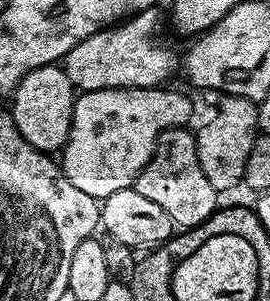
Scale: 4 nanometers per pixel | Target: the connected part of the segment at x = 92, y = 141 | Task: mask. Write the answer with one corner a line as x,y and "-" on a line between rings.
167,87
152,89
146,94
147,101
131,101
130,89
79,93
67,143
61,150
61,168
69,183
96,199
132,188
153,155
159,134
166,129
186,126
191,117
190,99
183,93
170,93
169,90

